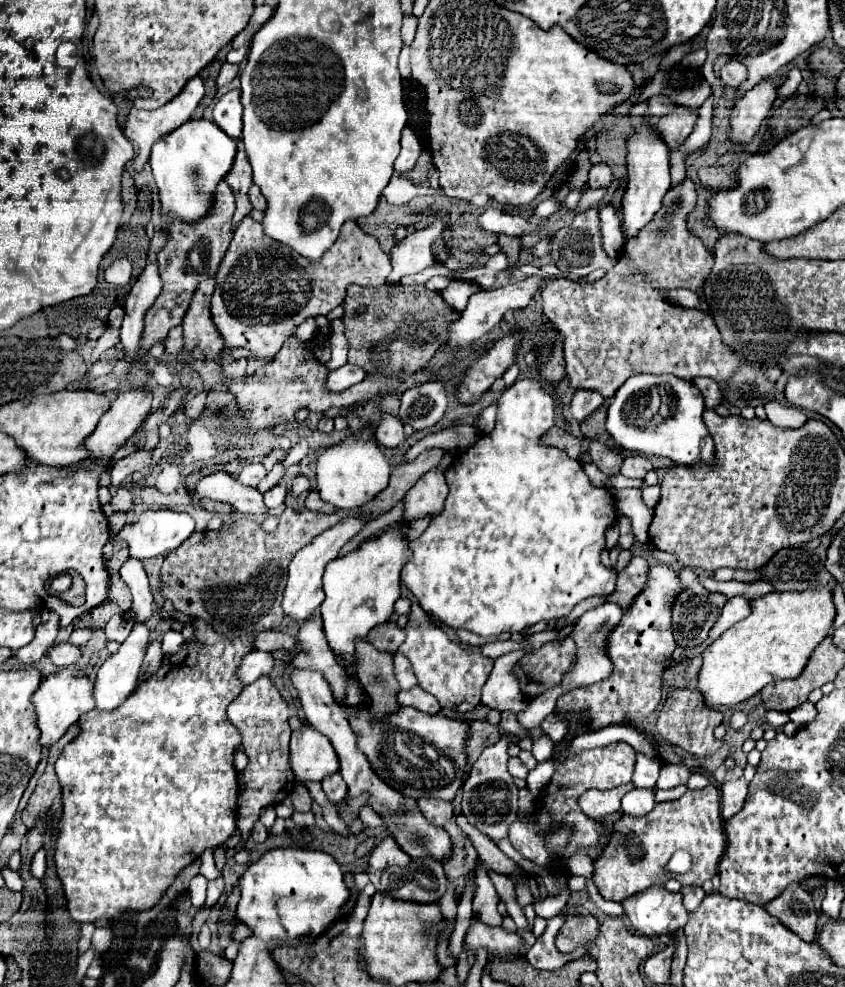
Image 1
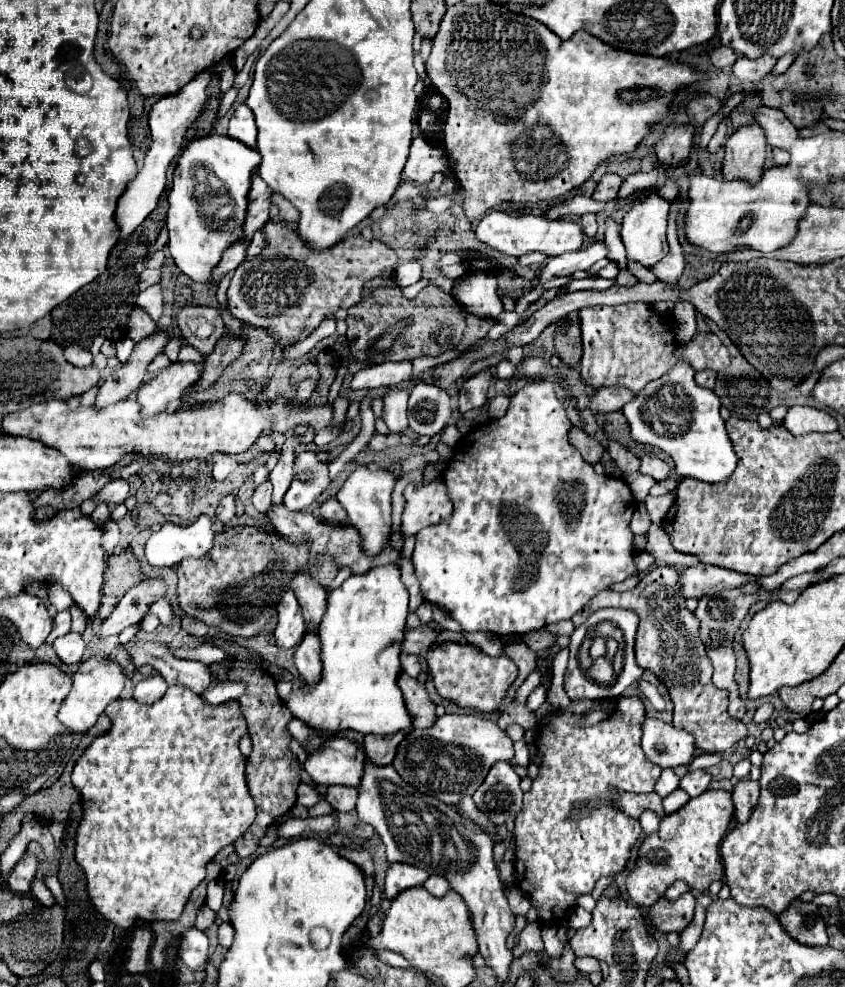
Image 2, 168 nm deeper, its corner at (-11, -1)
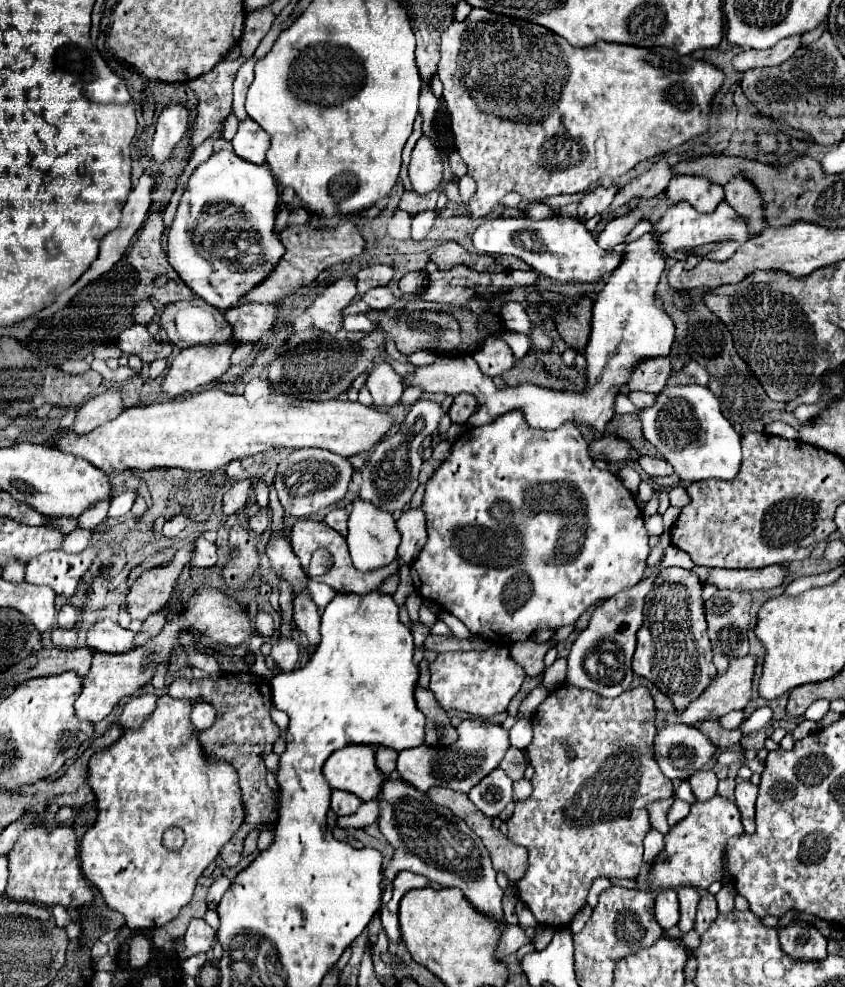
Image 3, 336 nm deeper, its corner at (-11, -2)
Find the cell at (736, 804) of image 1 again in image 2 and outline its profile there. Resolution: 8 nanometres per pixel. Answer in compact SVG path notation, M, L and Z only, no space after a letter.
M743 778L733 788L733 802L735 802L735 818L737 822L747 822L759 798L759 782Z

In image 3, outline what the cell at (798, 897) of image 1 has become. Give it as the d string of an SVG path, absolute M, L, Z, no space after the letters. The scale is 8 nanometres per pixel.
M797 921L779 931L781 949L795 961L821 961L827 957L827 939L809 923Z

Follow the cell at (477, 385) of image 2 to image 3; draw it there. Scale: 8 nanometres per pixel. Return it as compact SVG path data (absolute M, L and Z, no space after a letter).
M461 393L453 399L453 405L449 409L449 417L453 423L465 423L477 409L477 401L469 393Z

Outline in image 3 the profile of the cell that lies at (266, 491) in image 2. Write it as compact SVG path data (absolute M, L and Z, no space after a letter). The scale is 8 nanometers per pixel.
M259 511L255 517L249 519L249 529L255 531L255 533L263 533L267 529L267 523L269 523L267 511Z

